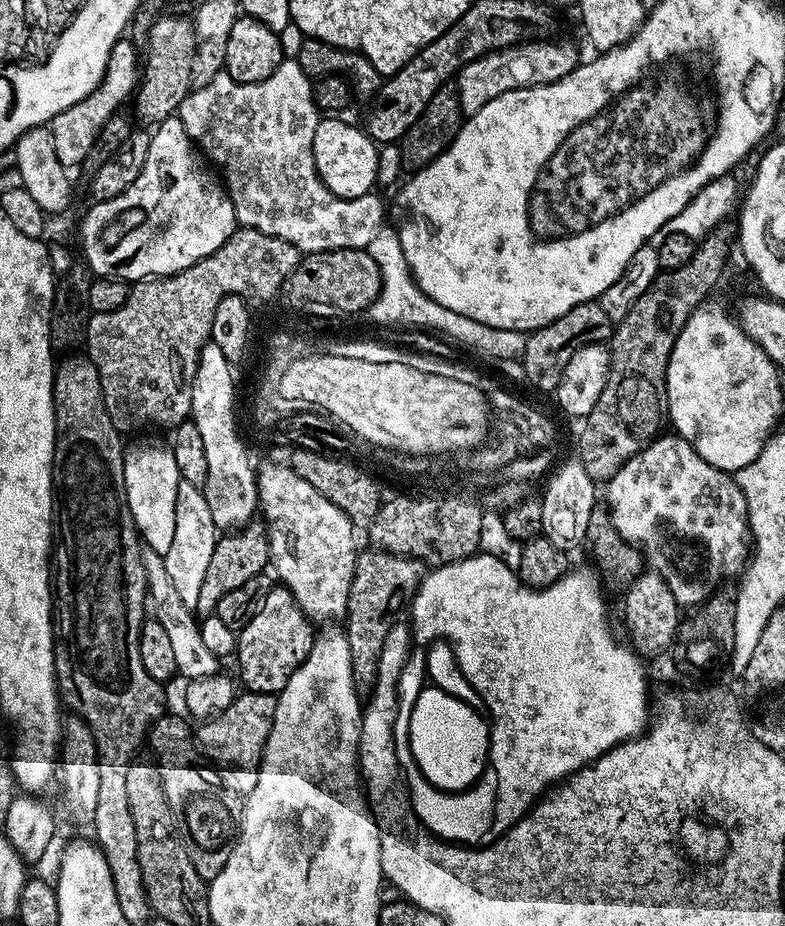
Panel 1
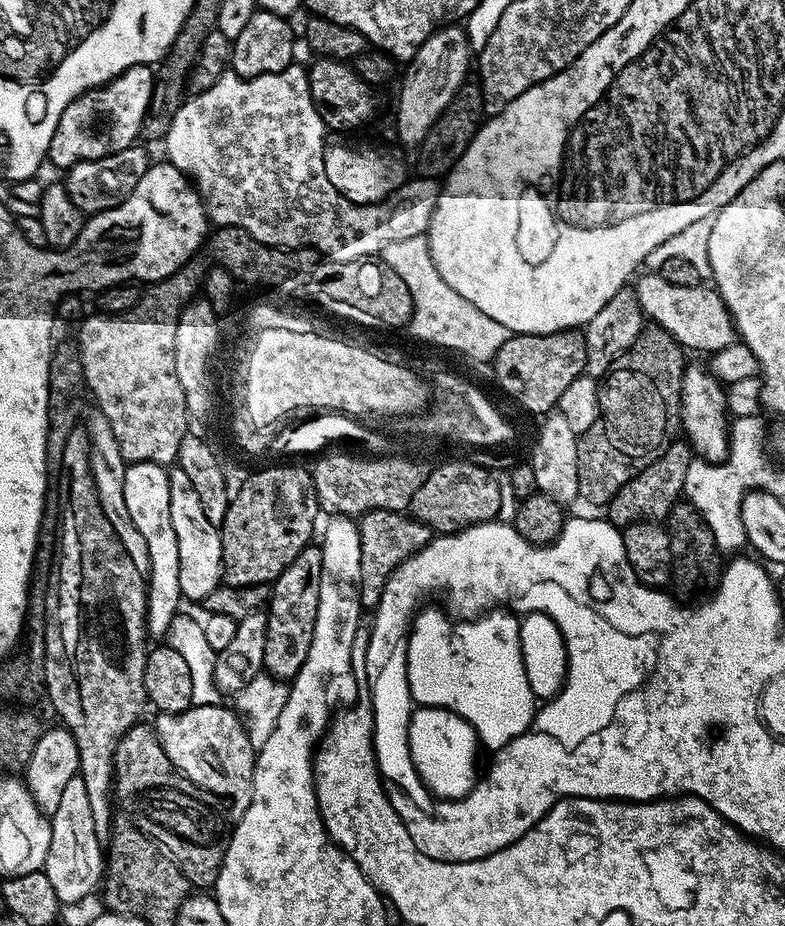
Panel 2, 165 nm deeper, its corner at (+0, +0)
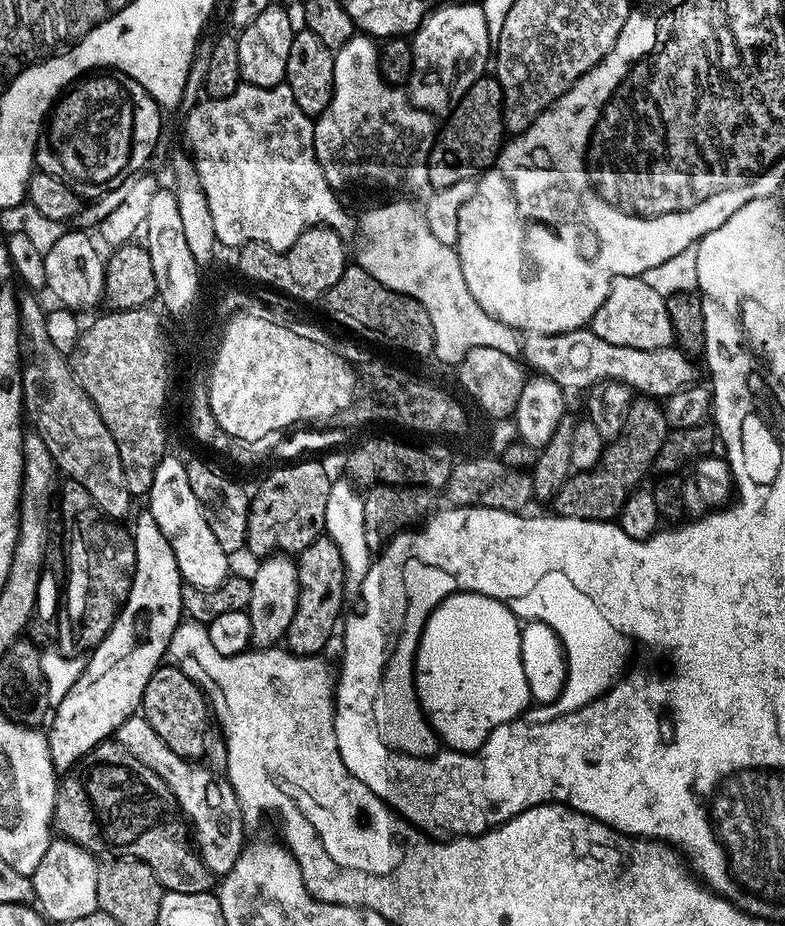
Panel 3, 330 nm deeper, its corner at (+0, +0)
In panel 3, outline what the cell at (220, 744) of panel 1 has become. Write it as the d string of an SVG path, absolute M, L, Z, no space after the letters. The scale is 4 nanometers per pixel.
M134 714L130 718L126 718L126 722L122 722L120 729L115 732L114 739L127 752L134 754L134 758L138 758L138 762L142 762L142 766L150 766L150 770L154 770L154 774L158 774L158 778L162 778L162 782L166 782L166 786L174 794L179 811L185 817L188 815L192 819L193 826L196 827L195 851L200 860L212 871L213 877L222 878L230 870L234 870L234 862L238 862L240 853L246 847L246 839L244 840L246 825L232 783L227 778L220 777L219 780L210 769L203 768L203 763L185 760L184 757L174 754L174 750L170 750L170 746L166 746L166 742L162 742L162 738L158 738L158 734L154 734L154 726L150 726L150 722L146 722L146 718L142 714Z

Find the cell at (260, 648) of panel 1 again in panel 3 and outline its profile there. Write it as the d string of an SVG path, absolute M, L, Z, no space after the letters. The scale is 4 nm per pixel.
M321 534L295 557L298 570L298 604L294 610L294 620L286 637L286 647L295 656L319 656L325 650L332 631L337 631L338 617L345 611L344 563L338 546L327 534Z

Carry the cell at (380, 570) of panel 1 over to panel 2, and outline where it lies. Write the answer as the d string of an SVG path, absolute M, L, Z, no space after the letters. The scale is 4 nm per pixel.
M381 508L373 512L365 512L359 517L358 527L362 546L360 606L364 610L372 610L382 598L382 590L392 571L402 561L409 560L416 552L423 550L433 540L434 533L430 526L426 526L421 520L415 520L410 514L391 512Z

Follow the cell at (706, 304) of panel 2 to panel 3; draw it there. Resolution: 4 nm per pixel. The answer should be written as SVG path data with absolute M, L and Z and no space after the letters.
M620 276L612 281L602 306L598 306L592 315L590 331L605 342L614 342L614 346L630 346L638 350L667 348L674 340L672 319L666 310L665 297L650 290L650 286L646 286L646 282L638 276Z

